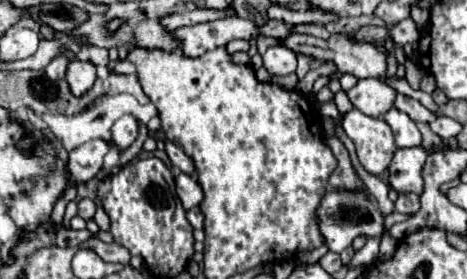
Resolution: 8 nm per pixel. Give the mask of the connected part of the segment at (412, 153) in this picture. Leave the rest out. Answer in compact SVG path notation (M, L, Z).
M437 146L425 148L399 148L389 164L389 188L397 194L409 194L409 192L423 192L423 164L431 152L437 152Z

